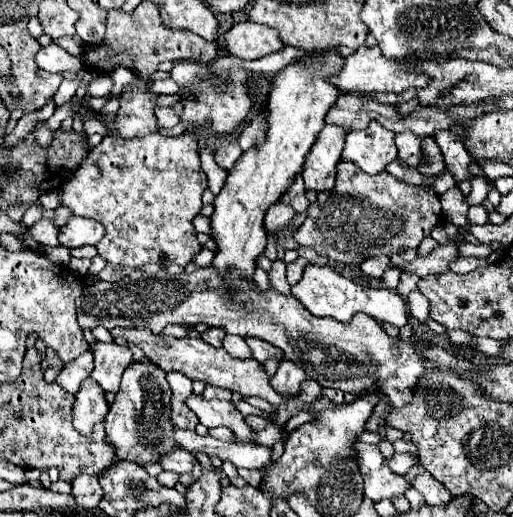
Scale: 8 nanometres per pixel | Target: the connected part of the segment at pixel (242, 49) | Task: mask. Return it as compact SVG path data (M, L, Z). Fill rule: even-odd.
M251 20L233 24L223 38L225 38L227 52L243 60L263 58L271 52L277 52L283 46L279 32L275 28L269 28Z

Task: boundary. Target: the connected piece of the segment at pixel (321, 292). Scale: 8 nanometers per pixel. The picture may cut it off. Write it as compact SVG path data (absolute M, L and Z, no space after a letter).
M305 266L301 280L291 288L291 294L313 314L321 318L335 318L339 322L347 322L353 314L365 312L373 316L375 320L385 320L397 328L407 324L407 304L405 300L391 290L375 290L375 288L363 288L349 278L343 278L339 272L335 272L331 266Z

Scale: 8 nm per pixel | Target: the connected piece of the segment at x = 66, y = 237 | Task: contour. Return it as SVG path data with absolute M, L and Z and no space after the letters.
M73 216L71 222L67 222L67 226L63 226L63 230L59 230L59 242L67 248L79 248L85 244L97 244L99 238L103 238L105 230L103 224L91 220L91 218L83 218L83 216Z

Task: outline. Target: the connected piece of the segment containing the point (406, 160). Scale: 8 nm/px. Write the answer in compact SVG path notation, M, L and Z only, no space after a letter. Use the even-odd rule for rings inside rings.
M403 132L395 136L395 144L399 148L399 160L405 166L417 166L421 160L421 136L411 132Z

